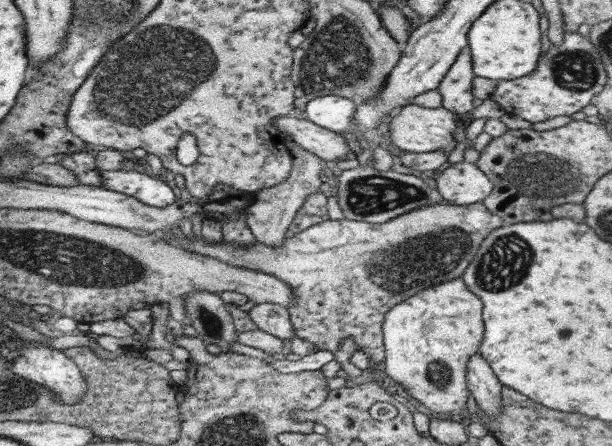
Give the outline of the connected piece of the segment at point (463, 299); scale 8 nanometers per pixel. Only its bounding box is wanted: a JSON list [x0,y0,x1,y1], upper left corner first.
[381,280,482,419]

